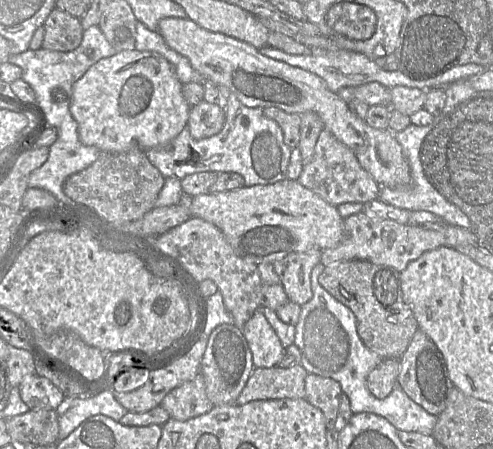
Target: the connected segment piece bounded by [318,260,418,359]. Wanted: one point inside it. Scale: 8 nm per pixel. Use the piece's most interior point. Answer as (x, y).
(385, 324)

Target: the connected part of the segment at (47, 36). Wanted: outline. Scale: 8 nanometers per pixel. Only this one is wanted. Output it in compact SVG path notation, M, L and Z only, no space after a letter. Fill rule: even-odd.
M56 7L49 13L43 28L42 48L60 52L75 50L81 43L84 31L80 18Z

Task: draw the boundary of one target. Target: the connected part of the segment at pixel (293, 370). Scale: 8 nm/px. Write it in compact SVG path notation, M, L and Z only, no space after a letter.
M300 363L288 368L254 367L235 404L244 405L255 400L305 398L307 374Z

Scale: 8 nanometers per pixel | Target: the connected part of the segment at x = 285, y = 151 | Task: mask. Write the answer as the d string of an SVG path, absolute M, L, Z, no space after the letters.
M231 93L224 109L224 126L219 133L204 139L194 139L185 126L171 143L146 150L146 156L165 179L175 177L181 180L199 172L234 172L243 177L246 187L274 184L287 179L292 149L285 144L278 123L267 118L263 109L246 107Z

